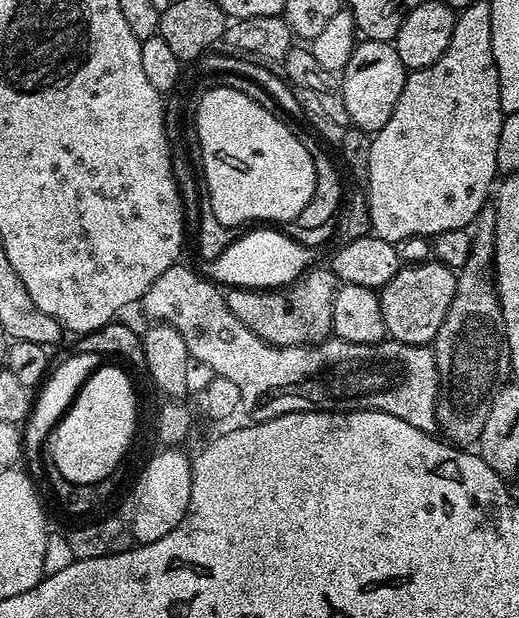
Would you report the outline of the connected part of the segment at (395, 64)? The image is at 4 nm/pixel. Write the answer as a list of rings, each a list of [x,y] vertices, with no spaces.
[[[358,40],[351,51],[351,59],[347,59],[344,69],[339,73],[339,84],[343,104],[347,107],[349,125],[370,135],[387,127],[387,119],[391,119],[391,111],[395,111],[399,95],[403,95],[406,76],[406,67],[392,43]]]

